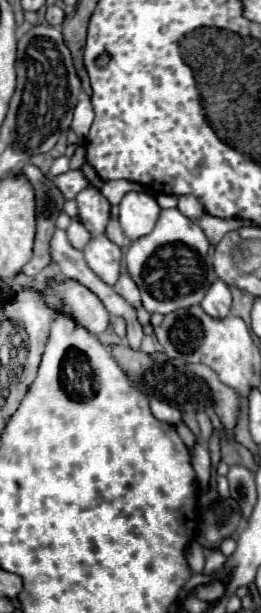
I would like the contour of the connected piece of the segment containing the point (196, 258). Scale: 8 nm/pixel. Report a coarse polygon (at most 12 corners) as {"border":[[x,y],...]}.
{"border":[[162,210],[126,270],[150,314],[200,304],[216,280],[194,220]]}

